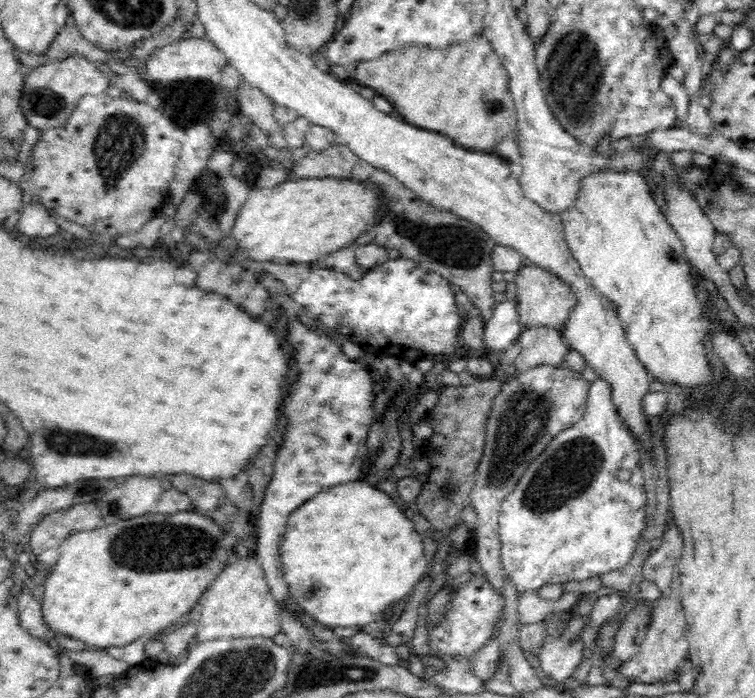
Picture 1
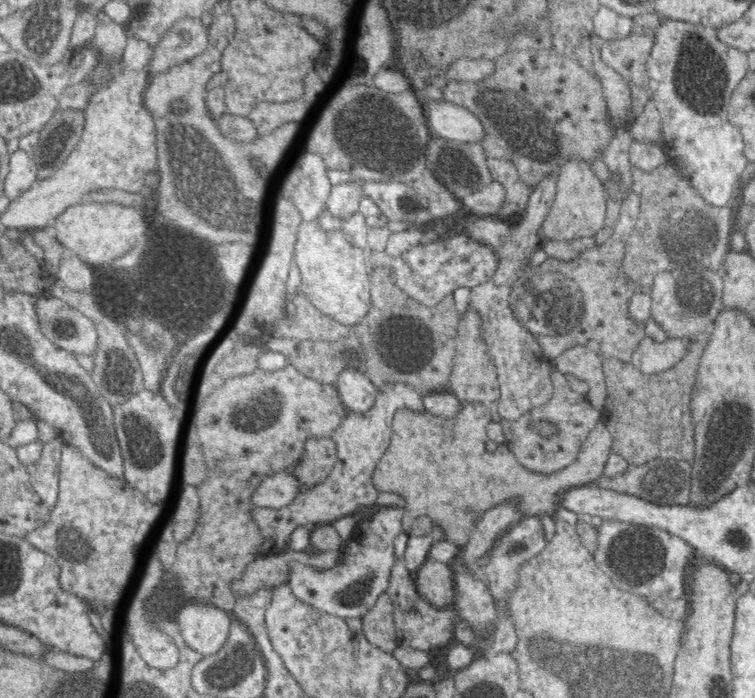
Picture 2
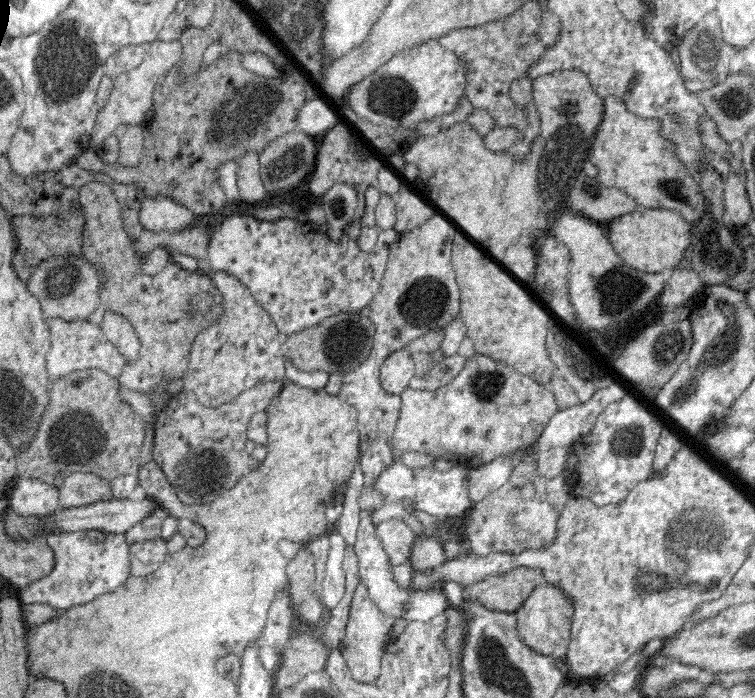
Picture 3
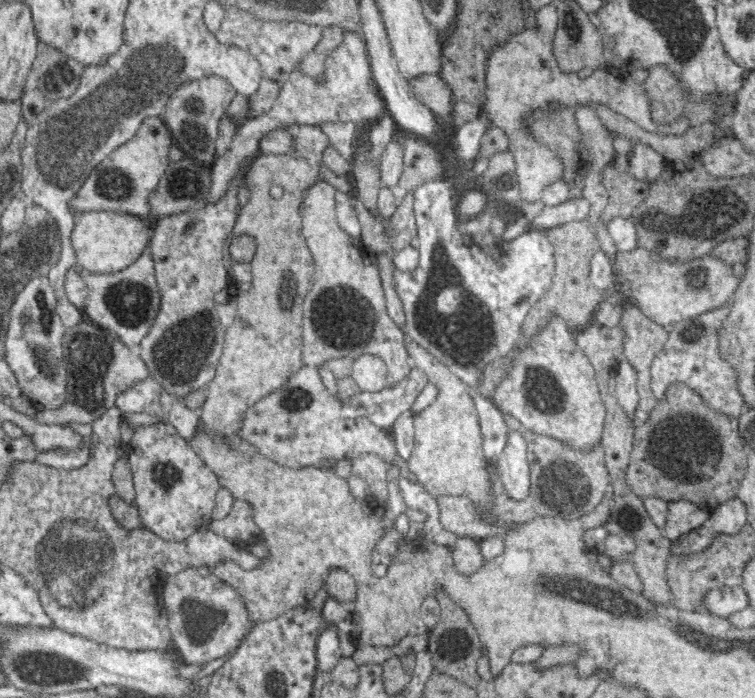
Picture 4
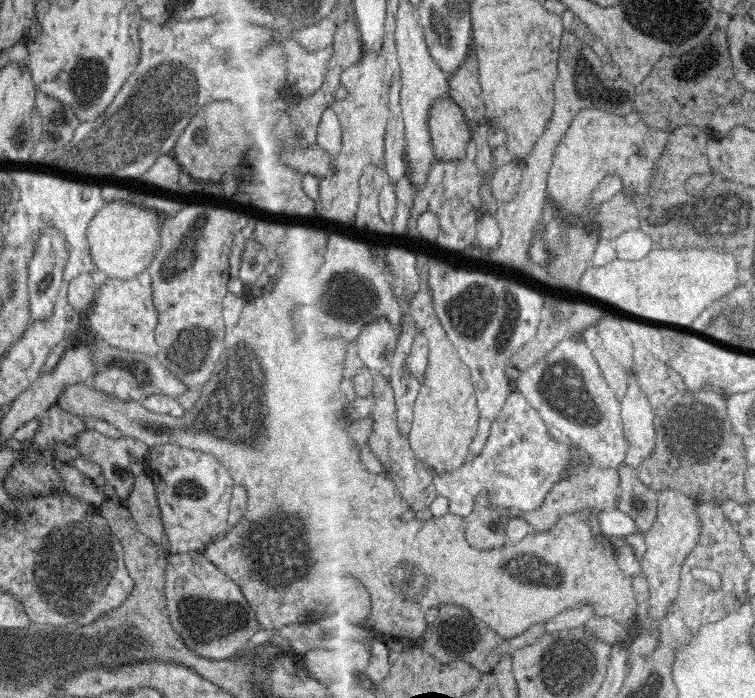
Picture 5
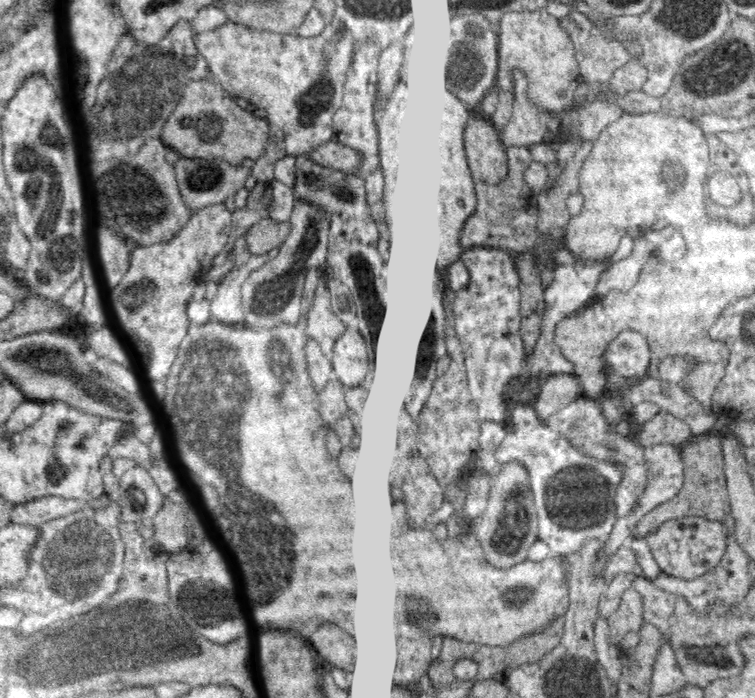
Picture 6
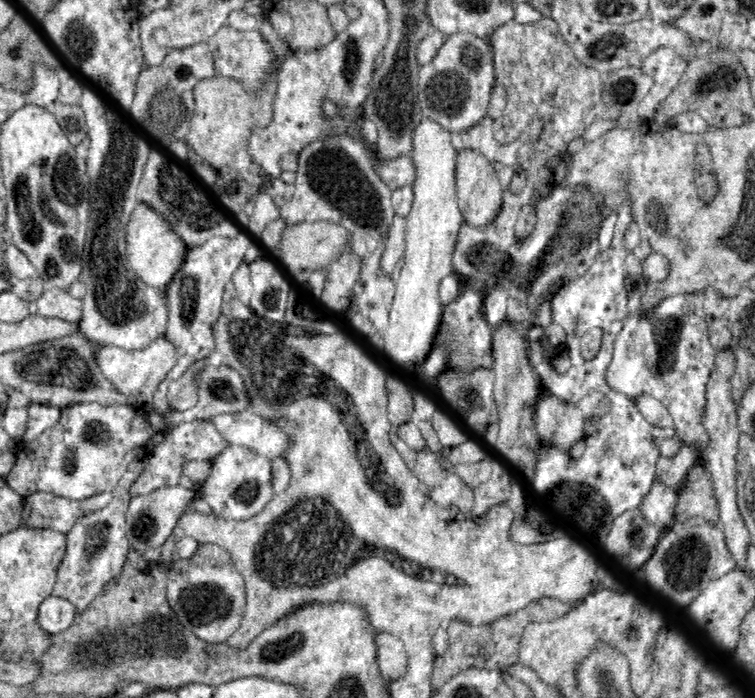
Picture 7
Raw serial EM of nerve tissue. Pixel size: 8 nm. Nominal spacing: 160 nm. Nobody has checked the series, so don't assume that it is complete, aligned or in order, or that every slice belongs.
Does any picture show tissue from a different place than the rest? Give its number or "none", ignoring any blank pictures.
1

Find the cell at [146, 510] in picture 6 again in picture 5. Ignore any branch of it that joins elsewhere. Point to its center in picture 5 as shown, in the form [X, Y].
[115, 456]

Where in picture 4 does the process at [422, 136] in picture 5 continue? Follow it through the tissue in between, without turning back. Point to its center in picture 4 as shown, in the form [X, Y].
[416, 46]

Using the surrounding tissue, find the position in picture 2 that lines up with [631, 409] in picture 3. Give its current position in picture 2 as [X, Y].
[158, 432]

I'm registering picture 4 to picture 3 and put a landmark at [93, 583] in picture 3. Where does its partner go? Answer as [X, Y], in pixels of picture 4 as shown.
[664, 586]

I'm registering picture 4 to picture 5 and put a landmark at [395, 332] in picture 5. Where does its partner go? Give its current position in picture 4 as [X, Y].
[392, 358]

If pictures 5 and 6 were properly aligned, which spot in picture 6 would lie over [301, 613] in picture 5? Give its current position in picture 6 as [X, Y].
[262, 616]

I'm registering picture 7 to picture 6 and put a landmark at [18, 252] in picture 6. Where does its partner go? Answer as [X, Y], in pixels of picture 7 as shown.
[21, 248]

